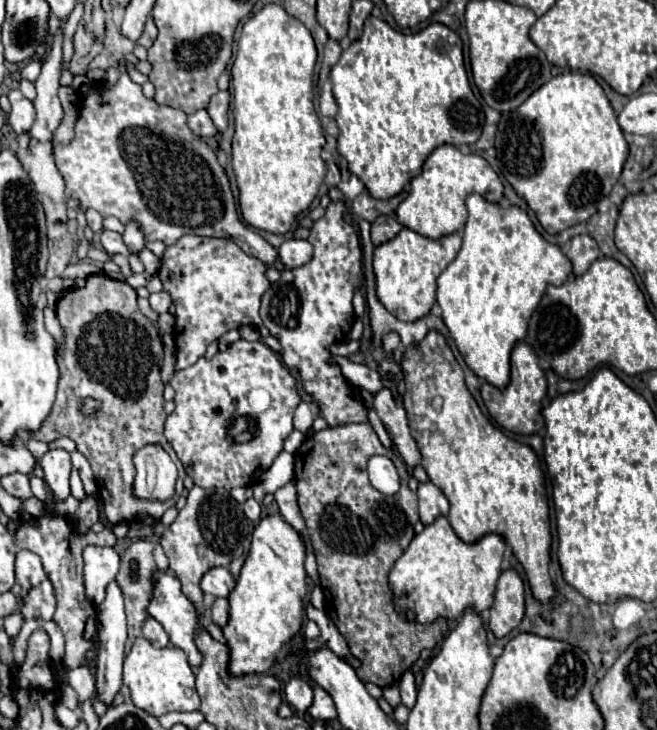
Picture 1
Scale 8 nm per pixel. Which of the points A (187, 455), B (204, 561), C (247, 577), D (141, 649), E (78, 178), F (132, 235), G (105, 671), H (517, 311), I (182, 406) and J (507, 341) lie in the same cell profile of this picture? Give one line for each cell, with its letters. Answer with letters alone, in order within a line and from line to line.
A I
B
C
D
E
F
G
H J

